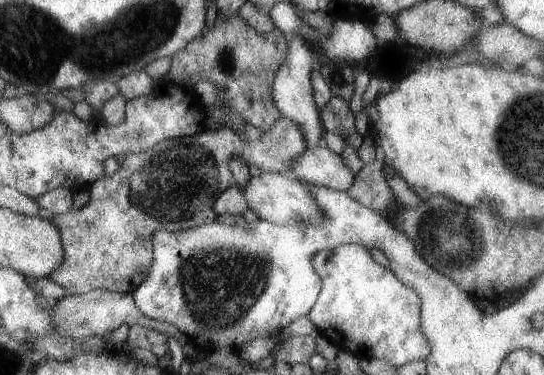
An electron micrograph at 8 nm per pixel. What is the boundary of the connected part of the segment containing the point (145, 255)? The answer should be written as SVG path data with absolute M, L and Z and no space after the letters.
M283 115L275 121L275 124L262 132L261 138L259 140L247 140L242 141L238 134L229 126L223 125L221 129L213 131L211 128L207 128L205 131L176 139L167 139L155 144L151 148L142 150L138 153L131 153L120 159L120 166L114 174L103 175L98 178L95 182L88 187L90 190L90 200L87 202L86 206L83 206L79 210L69 209L66 213L59 213L54 215L55 224L59 229L62 245L64 248L64 261L54 270L48 278L53 282L59 283L66 290L67 295L74 295L77 293L86 293L90 290L95 289L105 289L108 291L117 291L118 293L129 294L134 290L137 290L139 286L142 285L144 278L147 278L147 273L149 272L152 263L152 236L154 232L157 231L178 231L181 229L190 229L191 227L198 227L202 224L207 224L216 220L218 215L215 214L213 210L213 203L220 192L223 192L227 187L232 185L232 174L231 169L228 167L228 162L233 157L241 157L247 164L255 165L262 172L272 172L272 173L282 173L288 174L291 169L292 162L307 148L306 142L303 138L303 131L300 129L299 125L296 125L291 119L285 118Z

